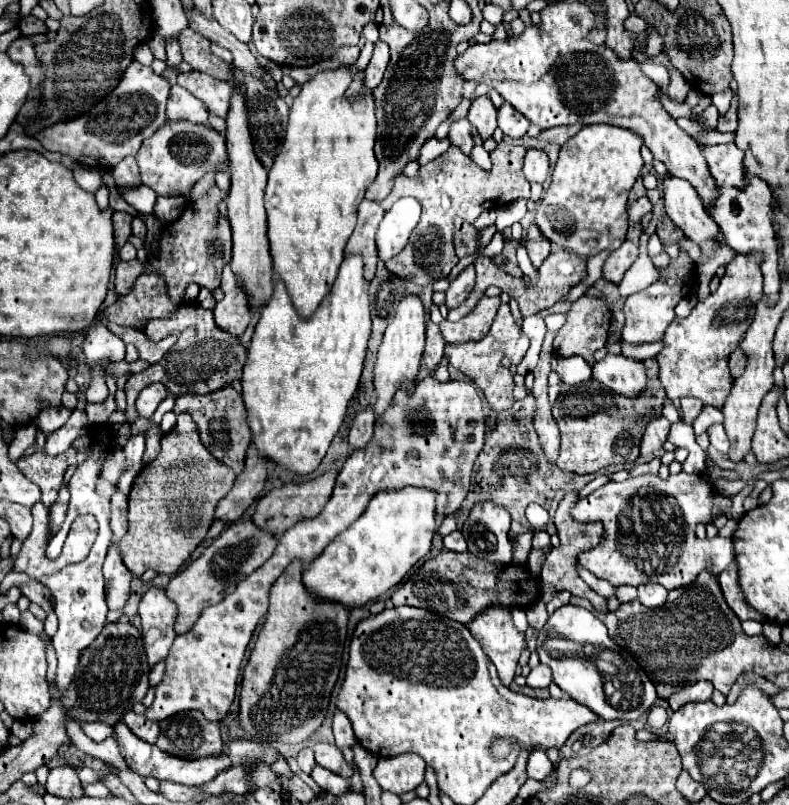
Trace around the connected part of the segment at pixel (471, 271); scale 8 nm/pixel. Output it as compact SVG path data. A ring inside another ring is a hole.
M467 265L449 285L447 289L447 307L453 309L453 307L459 307L467 297L469 293L473 291L473 285L475 285L475 267L473 265Z

